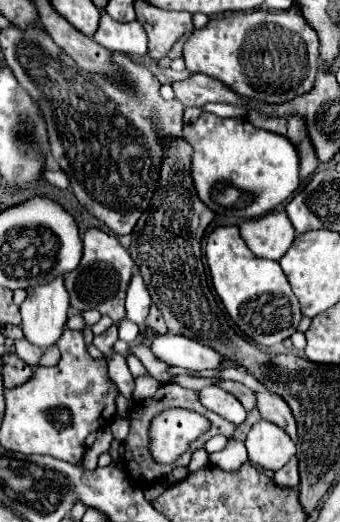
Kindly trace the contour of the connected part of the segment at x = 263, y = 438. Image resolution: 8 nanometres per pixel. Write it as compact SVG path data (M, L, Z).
M261 420L257 422L245 440L249 460L265 470L277 472L291 456L295 456L295 442L275 424Z

